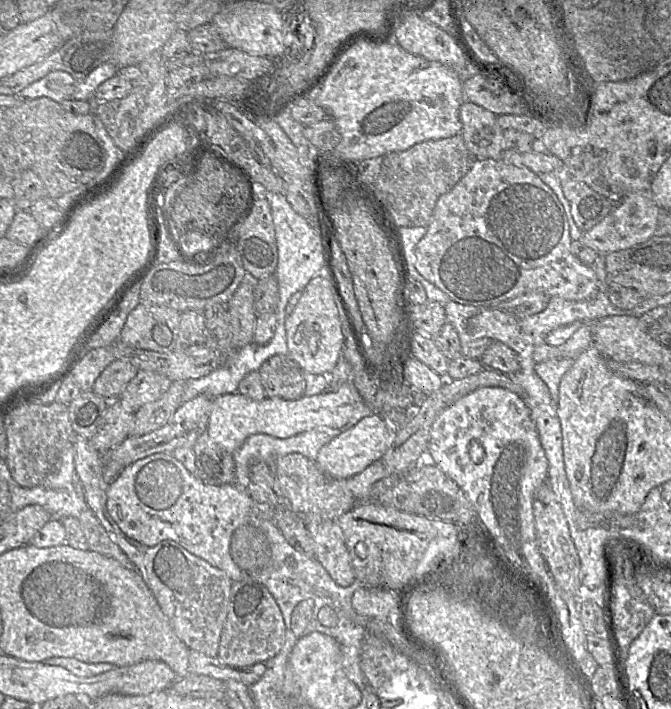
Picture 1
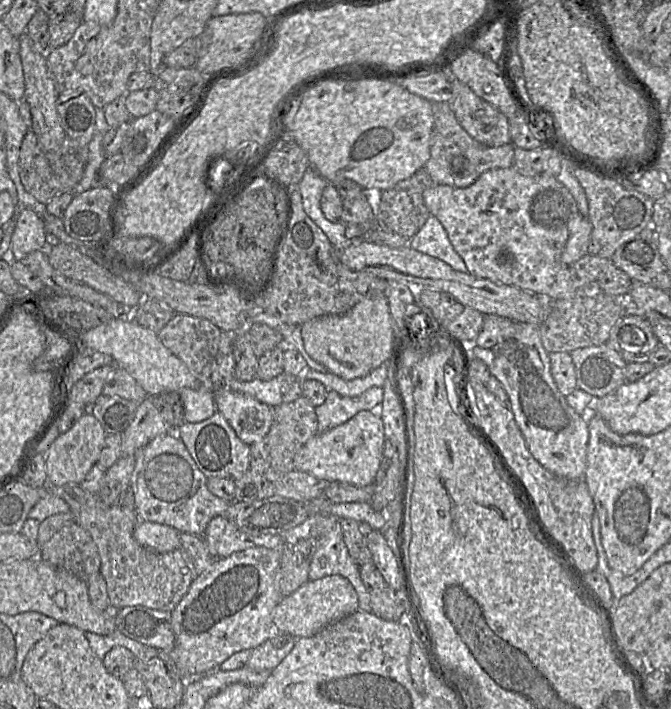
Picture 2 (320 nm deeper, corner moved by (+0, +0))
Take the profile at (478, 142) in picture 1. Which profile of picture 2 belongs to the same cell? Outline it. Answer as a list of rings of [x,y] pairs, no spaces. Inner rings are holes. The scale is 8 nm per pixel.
[[[453,77],[449,103],[459,124],[479,143],[499,147],[511,141],[509,119]]]

